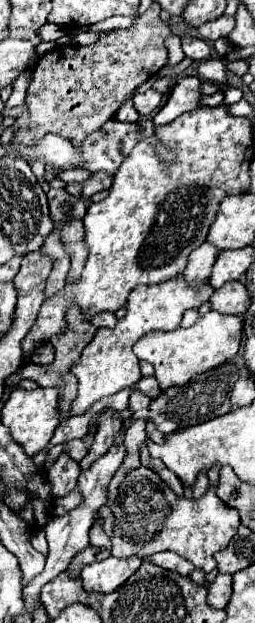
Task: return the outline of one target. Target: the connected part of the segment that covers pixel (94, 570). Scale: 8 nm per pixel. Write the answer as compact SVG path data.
M108 557L104 561L92 563L82 569L82 581L86 591L96 591L96 593L110 593L118 589L132 573L136 573L142 565L142 559L130 557L130 559L118 559L118 557Z

